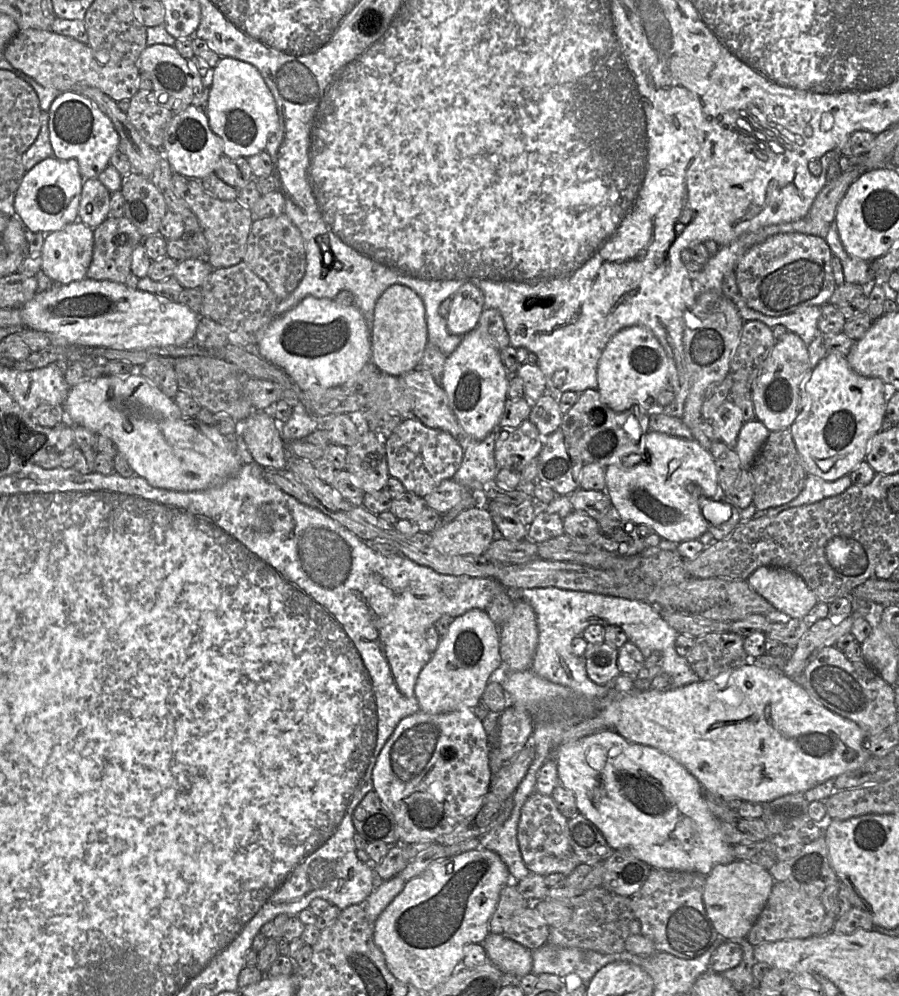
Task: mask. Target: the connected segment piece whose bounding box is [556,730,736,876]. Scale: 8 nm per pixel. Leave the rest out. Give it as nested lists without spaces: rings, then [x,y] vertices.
[[[603,730],[560,745],[556,750],[556,762],[559,784],[574,794],[579,813],[600,830],[612,850],[629,850],[635,857],[652,868],[694,872],[704,876],[707,876],[714,866],[736,860],[733,854],[733,846],[726,843],[722,837],[720,821],[709,810],[701,783],[681,763],[660,750],[628,741],[614,730]]]

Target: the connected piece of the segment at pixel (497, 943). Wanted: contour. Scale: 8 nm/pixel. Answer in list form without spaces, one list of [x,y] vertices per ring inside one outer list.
[[[489,933],[481,944],[488,955],[488,960],[501,970],[502,973],[512,974],[520,979],[532,972],[532,950],[508,938],[506,935]]]

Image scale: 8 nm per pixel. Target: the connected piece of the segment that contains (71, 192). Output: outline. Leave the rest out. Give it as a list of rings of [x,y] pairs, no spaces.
[[[48,157],[26,172],[15,193],[14,209],[26,230],[51,233],[63,229],[78,219],[78,207],[83,184],[78,162],[71,158]]]

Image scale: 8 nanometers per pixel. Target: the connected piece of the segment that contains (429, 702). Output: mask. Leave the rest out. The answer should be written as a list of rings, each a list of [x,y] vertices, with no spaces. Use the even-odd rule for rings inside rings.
[[[472,609],[451,623],[445,637],[440,638],[437,649],[431,654],[415,683],[414,693],[421,712],[442,714],[459,709],[473,709],[482,699],[492,673],[502,665],[500,655],[500,629],[485,610]]]

